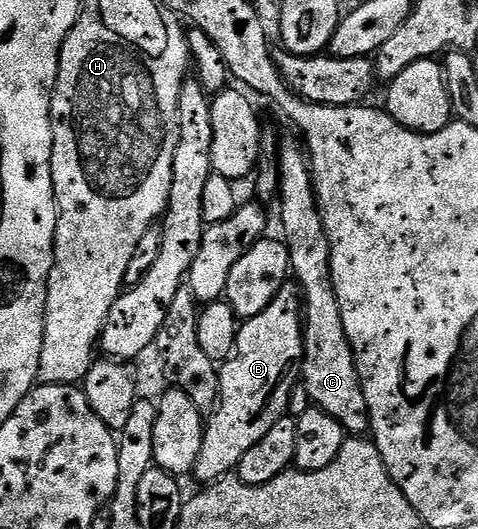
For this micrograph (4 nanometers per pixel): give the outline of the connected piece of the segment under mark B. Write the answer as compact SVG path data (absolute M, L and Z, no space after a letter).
M285 283L278 291L278 295L274 295L274 299L270 303L270 307L266 307L266 311L262 311L258 315L247 318L237 328L236 331L236 348L232 350L231 357L219 366L220 371L220 400L216 403L216 410L207 418L204 426L204 438L202 439L202 451L198 451L198 463L194 470L194 477L204 481L200 483L211 483L221 480L233 472L239 466L242 455L246 455L246 451L250 451L250 447L254 447L254 443L258 443L258 439L262 439L262 435L266 435L266 431L270 431L270 427L274 427L274 423L278 423L278 419L288 413L288 396L291 395L291 388L301 380L302 366L304 364L304 314L296 311L296 313L288 313L288 309L299 310L302 305L302 294L295 284Z

